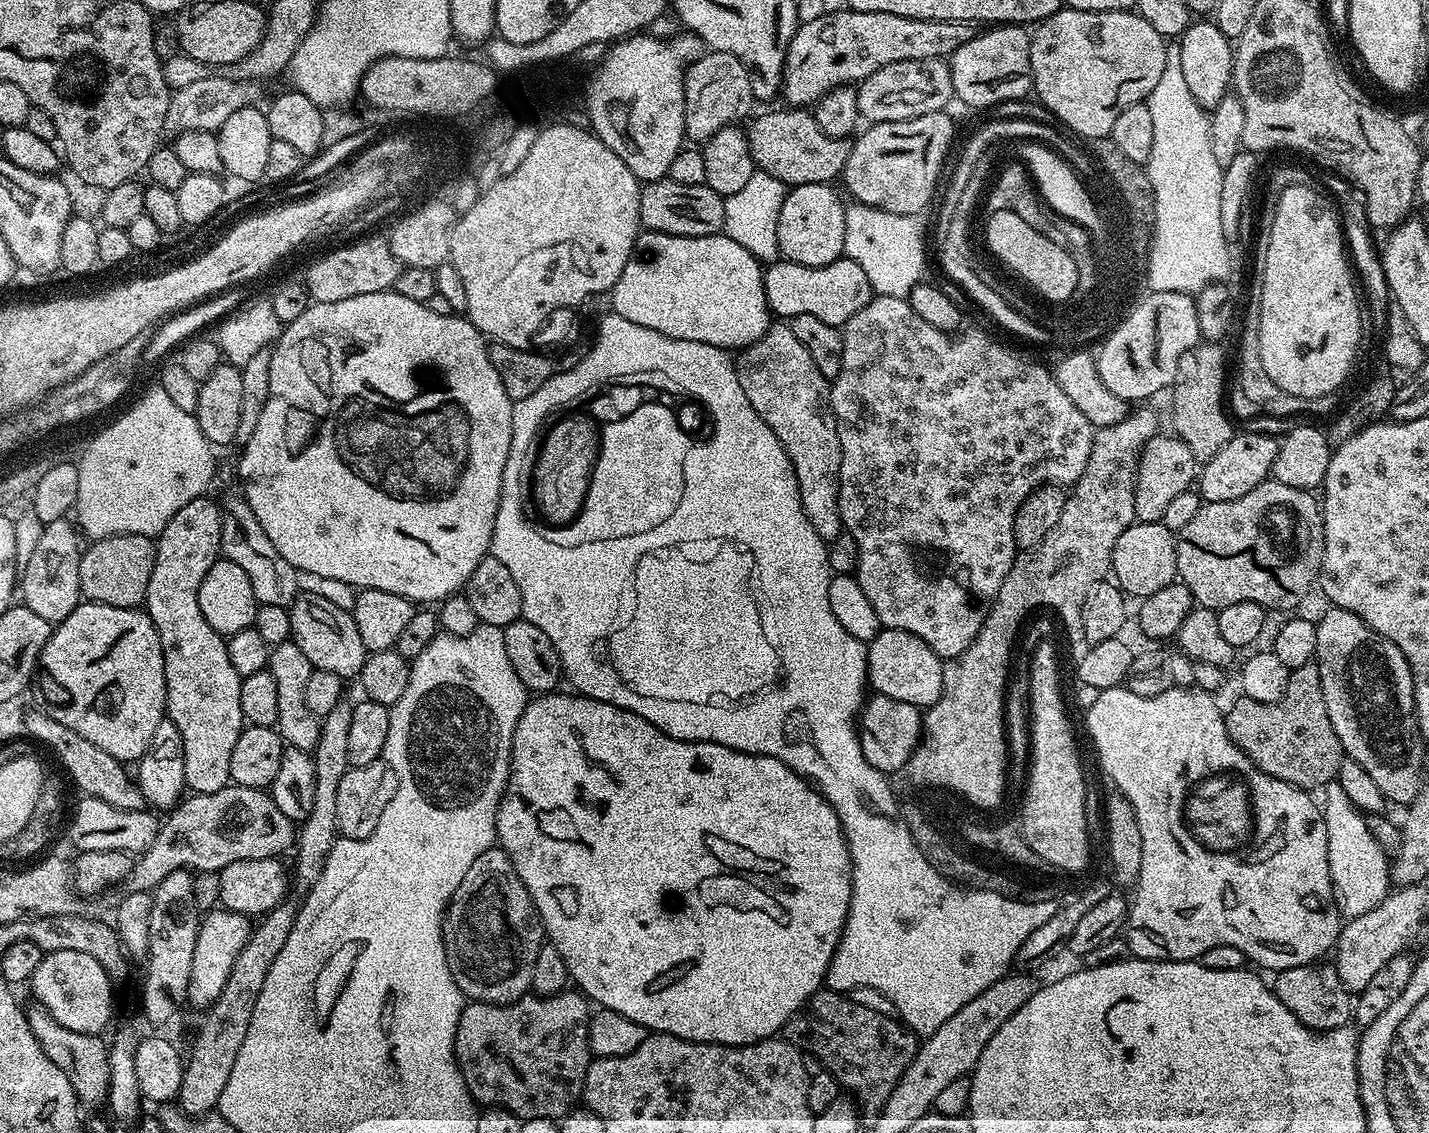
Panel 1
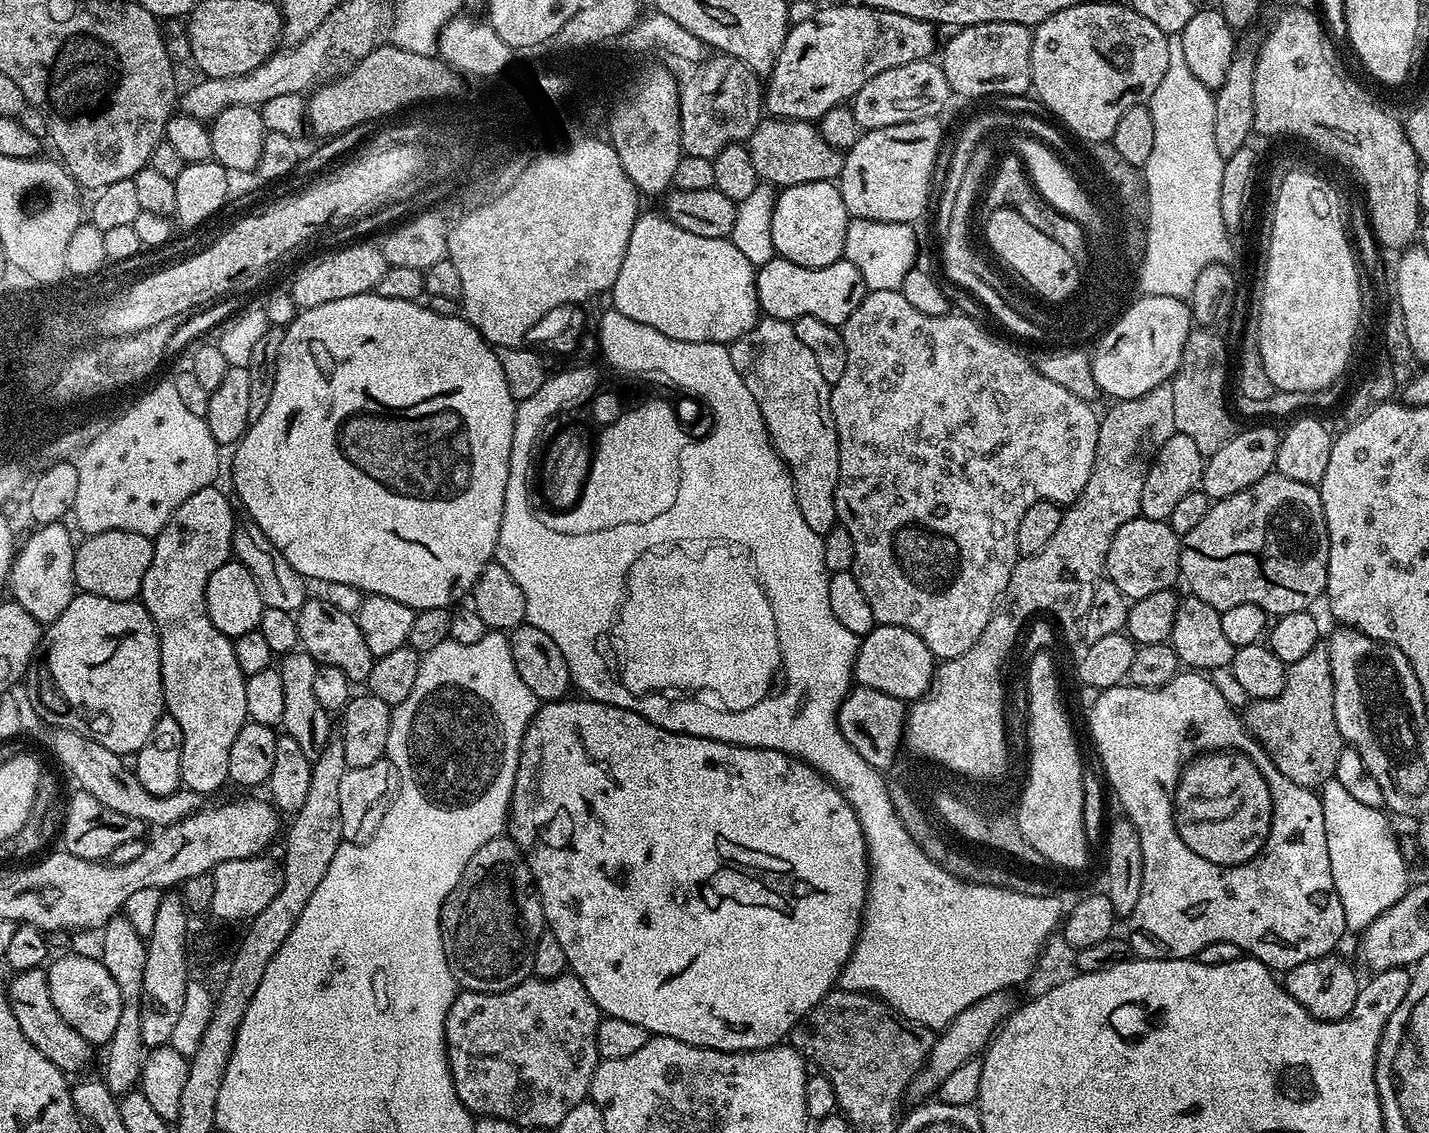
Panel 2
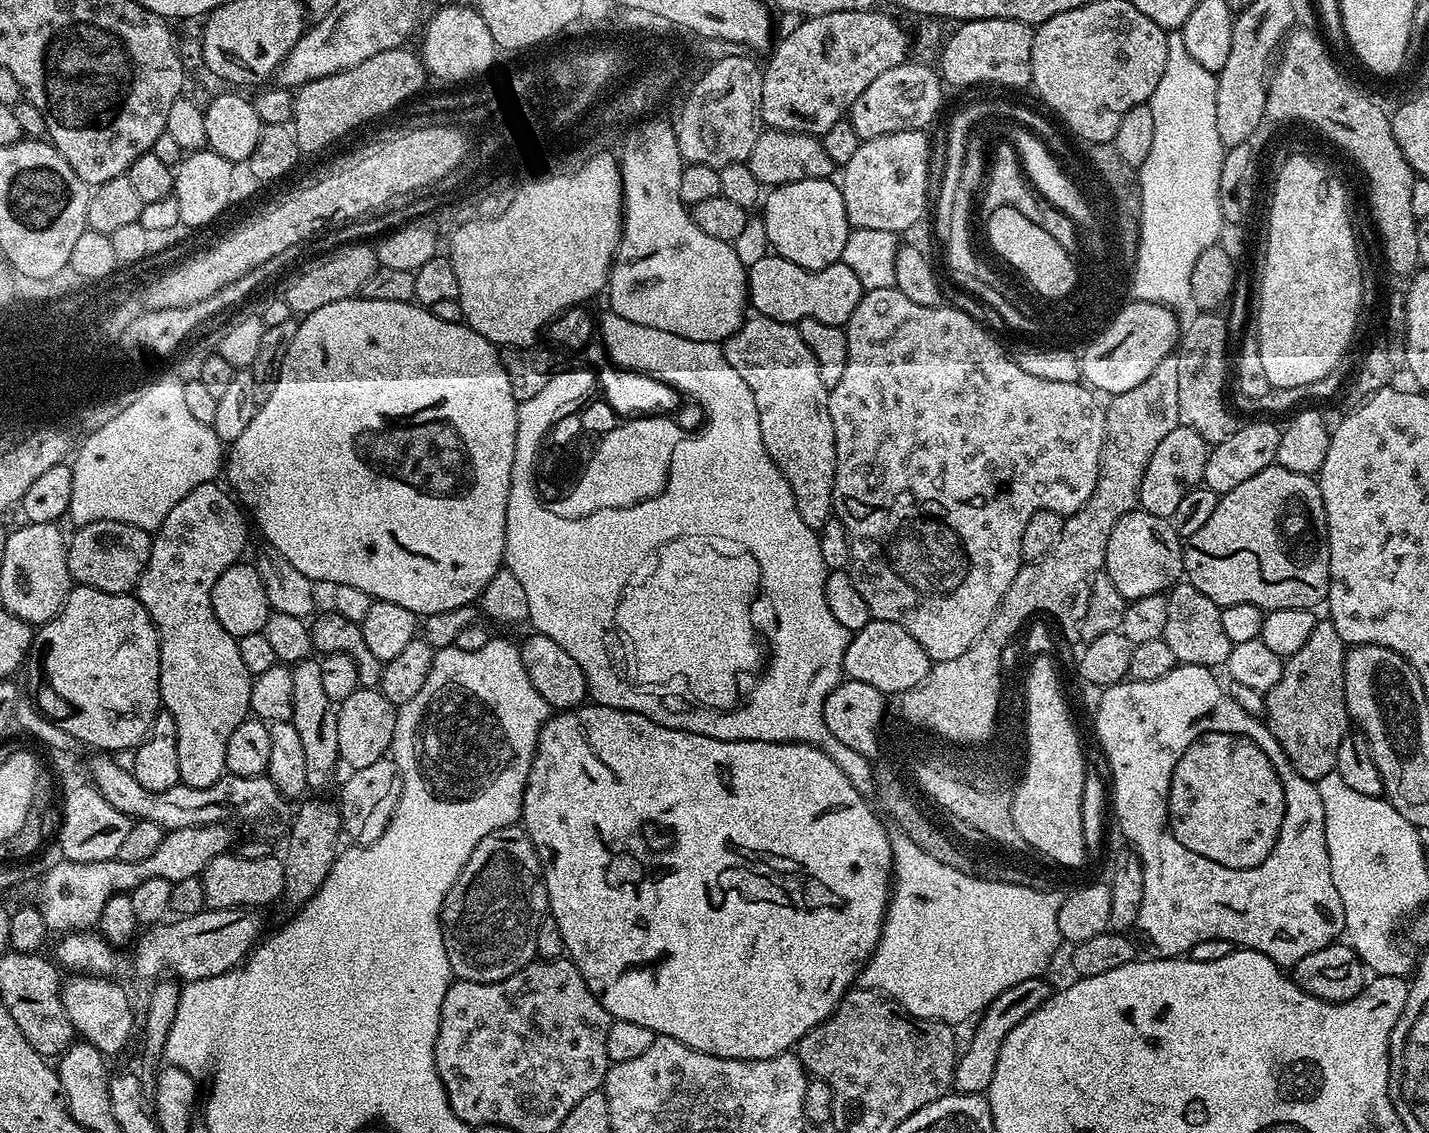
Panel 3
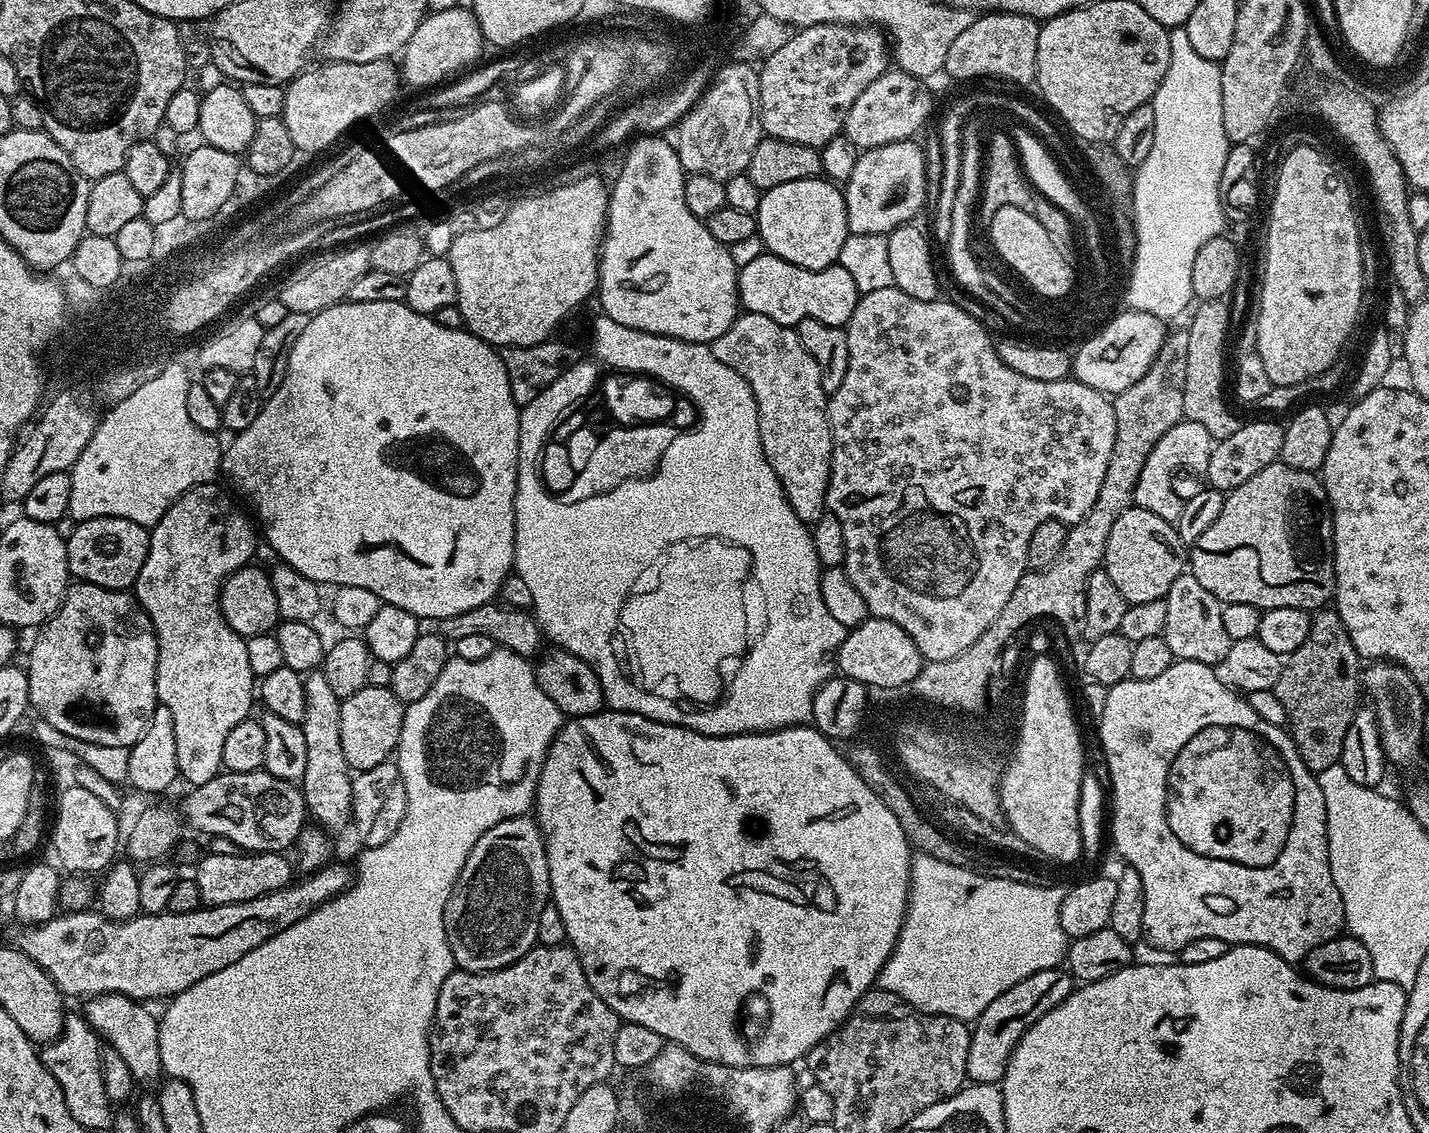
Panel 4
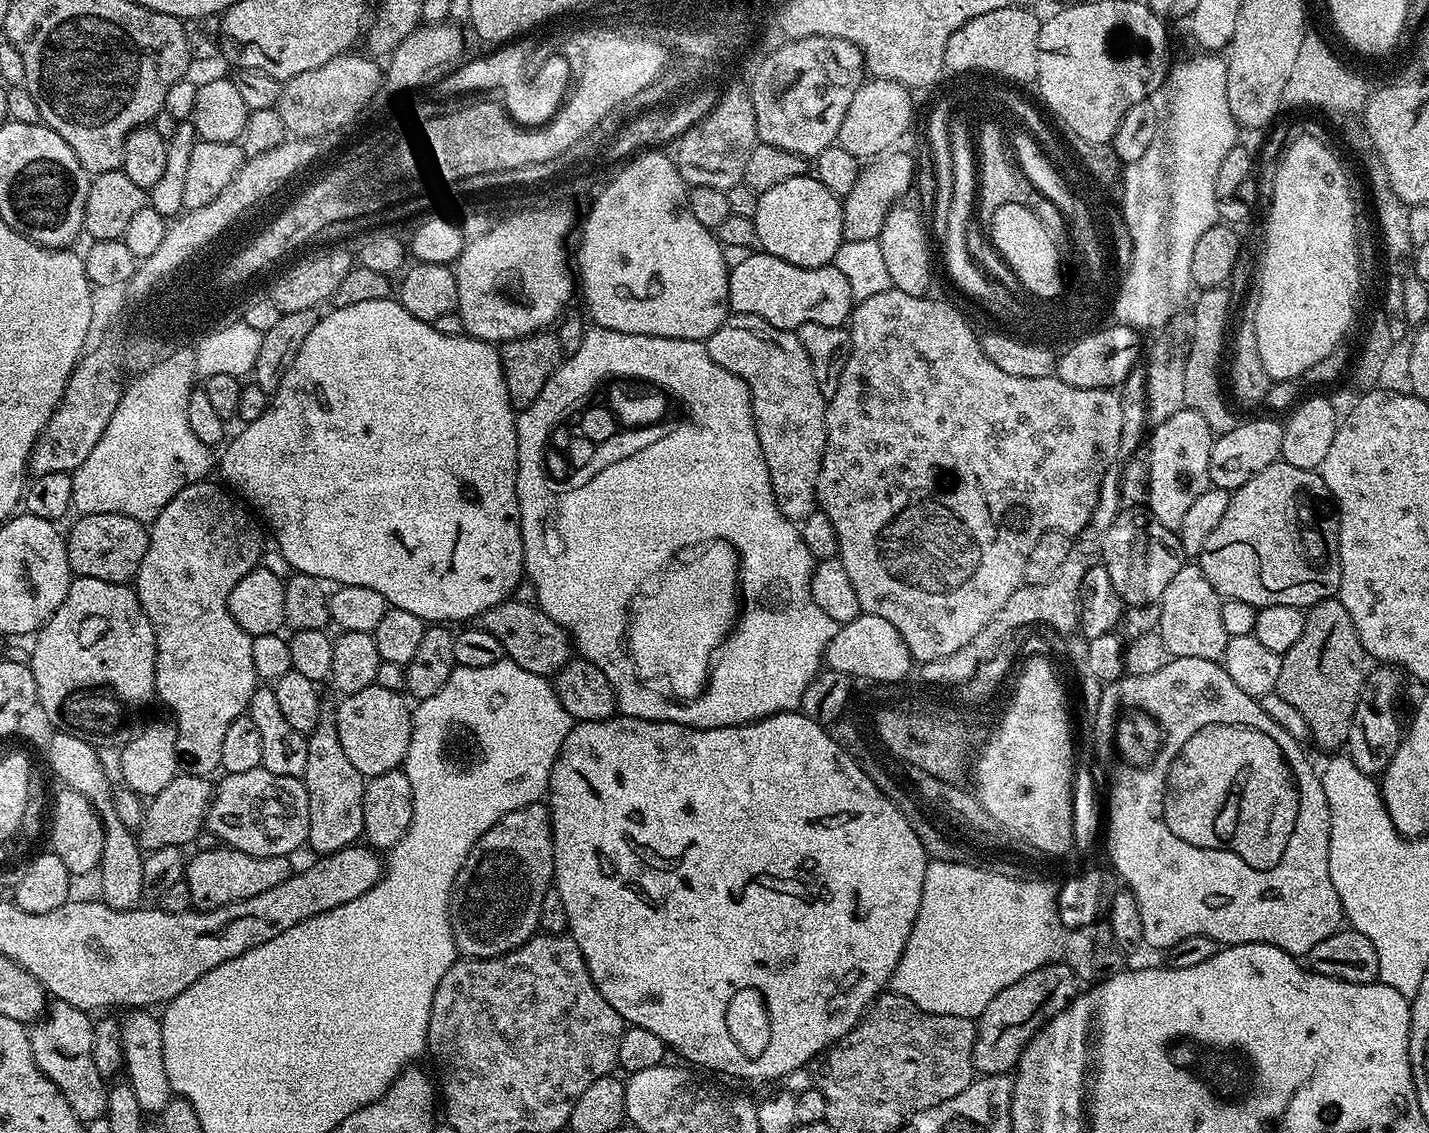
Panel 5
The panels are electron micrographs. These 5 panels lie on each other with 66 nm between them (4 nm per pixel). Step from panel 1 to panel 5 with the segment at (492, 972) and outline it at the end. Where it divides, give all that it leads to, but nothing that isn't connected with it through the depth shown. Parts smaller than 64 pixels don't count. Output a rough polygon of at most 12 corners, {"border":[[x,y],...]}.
{"border":[[547,803],[470,850],[448,902],[461,957],[489,960],[540,926],[554,884]]}

